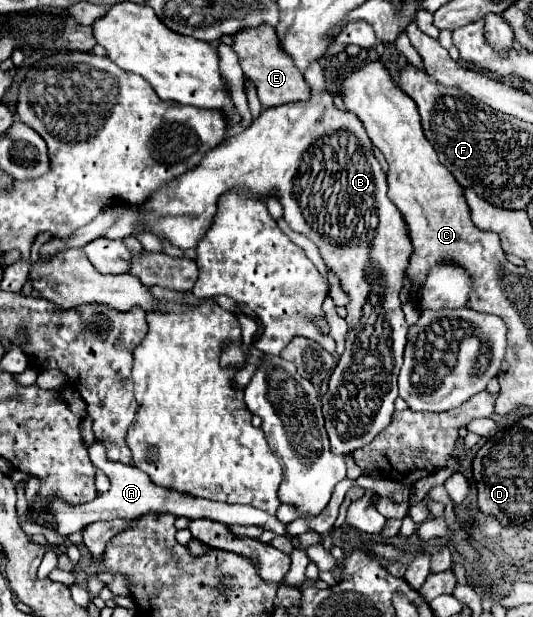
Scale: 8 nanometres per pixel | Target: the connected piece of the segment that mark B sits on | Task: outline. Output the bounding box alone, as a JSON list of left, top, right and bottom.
[103,63,413,455]

